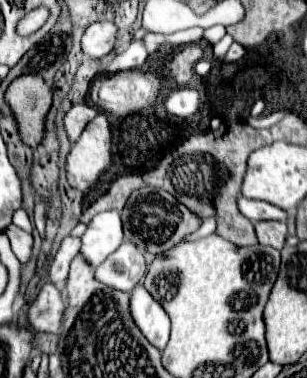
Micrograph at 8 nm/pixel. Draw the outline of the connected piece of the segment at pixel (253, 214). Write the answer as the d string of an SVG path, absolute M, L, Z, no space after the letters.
M238 196L238 206L240 206L240 212L252 220L252 222L258 222L258 220L286 220L286 212L282 212L282 208L274 206L274 204L266 204L262 200L250 200L250 198L244 198L244 196Z

